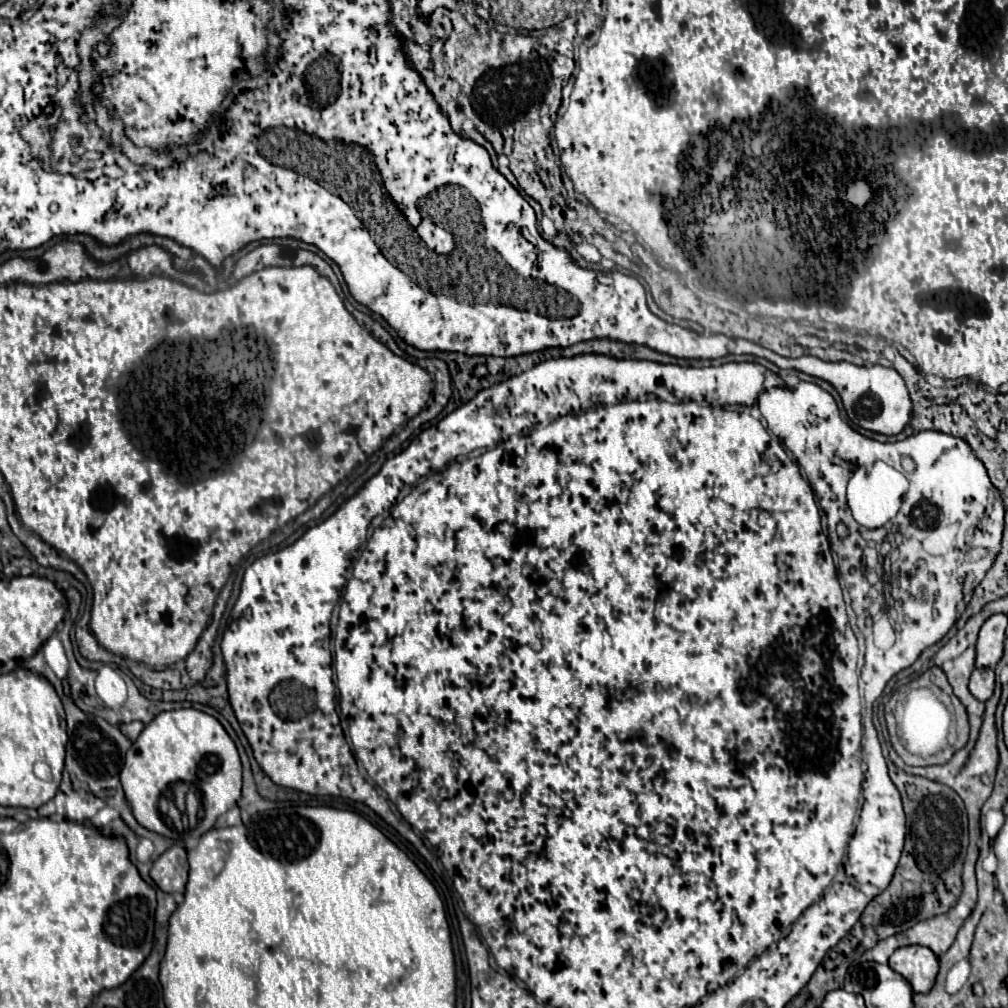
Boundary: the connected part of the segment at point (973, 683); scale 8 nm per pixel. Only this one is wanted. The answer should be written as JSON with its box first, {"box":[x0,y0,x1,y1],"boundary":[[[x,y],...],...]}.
{"box":[968,668,996,702],"boundary":[[[982,668],[982,670],[972,672],[968,690],[972,692],[974,698],[978,698],[980,702],[986,702],[994,694],[994,686],[996,686],[994,670],[992,668]]]}

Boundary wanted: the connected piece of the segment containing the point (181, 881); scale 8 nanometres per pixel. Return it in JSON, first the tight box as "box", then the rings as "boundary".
{"box":[152,844,186,892],"boundary":[[[178,844],[170,846],[152,866],[152,880],[164,892],[184,892],[186,886],[186,850]]]}

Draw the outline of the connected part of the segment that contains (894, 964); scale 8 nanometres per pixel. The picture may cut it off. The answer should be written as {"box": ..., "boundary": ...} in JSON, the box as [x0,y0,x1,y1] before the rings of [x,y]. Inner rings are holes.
{"box":[888,946,938,994],"boundary":[[[902,946],[890,956],[888,964],[912,984],[914,992],[926,994],[936,982],[938,958],[926,946]]]}

